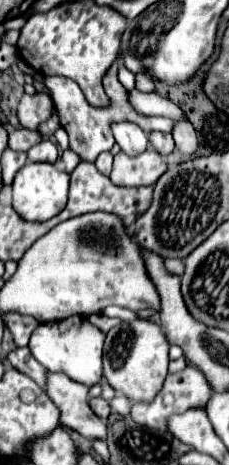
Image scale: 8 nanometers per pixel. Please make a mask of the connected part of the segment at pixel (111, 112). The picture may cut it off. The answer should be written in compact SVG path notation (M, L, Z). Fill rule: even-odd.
M117 63L111 65L111 69L105 73L103 77L103 87L111 97L111 103L107 107L93 107L85 101L83 91L79 89L79 85L75 85L75 81L67 79L67 77L45 77L45 87L49 89L49 95L53 97L57 111L59 111L59 119L61 119L61 127L67 131L69 135L69 149L73 153L77 153L81 157L81 161L95 161L99 153L109 151L113 147L113 133L111 133L111 123L113 121L131 121L135 125L139 125L145 133L149 131L165 131L171 133L173 131L173 119L163 119L163 117L145 117L139 115L131 109L129 101L127 101L127 91L125 87L119 83L117 79Z

